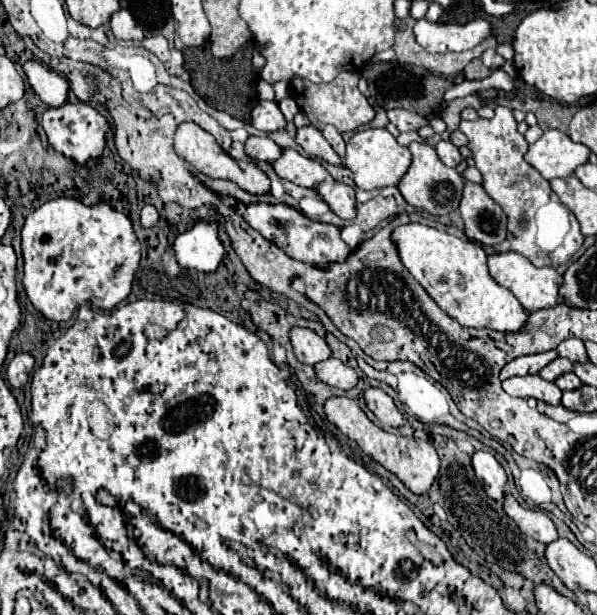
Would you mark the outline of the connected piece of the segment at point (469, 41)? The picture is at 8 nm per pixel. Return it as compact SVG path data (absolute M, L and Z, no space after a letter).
M425 17L417 19L413 25L413 35L417 43L429 53L447 51L467 51L489 37L491 27L485 19L475 19L465 25L457 23L431 23Z

